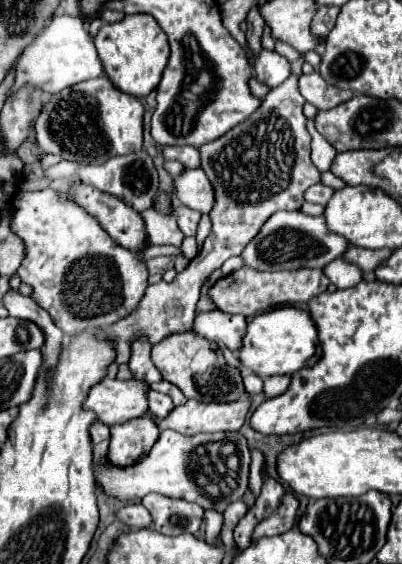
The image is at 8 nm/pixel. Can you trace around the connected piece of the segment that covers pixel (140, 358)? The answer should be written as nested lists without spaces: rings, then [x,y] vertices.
[[[140,338],[132,344],[132,358],[130,358],[130,370],[132,370],[132,376],[136,380],[142,380],[146,384],[154,384],[154,382],[160,382],[164,380],[162,374],[158,372],[158,368],[152,364],[150,360],[150,344]]]

